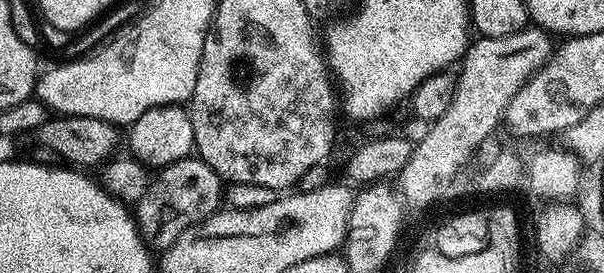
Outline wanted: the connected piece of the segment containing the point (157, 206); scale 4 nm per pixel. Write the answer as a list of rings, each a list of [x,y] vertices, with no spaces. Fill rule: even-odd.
[[[199,157],[179,159],[163,168],[160,175],[151,180],[142,193],[142,197],[134,205],[136,230],[145,244],[157,247],[163,253],[174,245],[182,232],[193,224],[201,223],[222,207],[220,202],[220,174],[210,165],[206,165]]]

